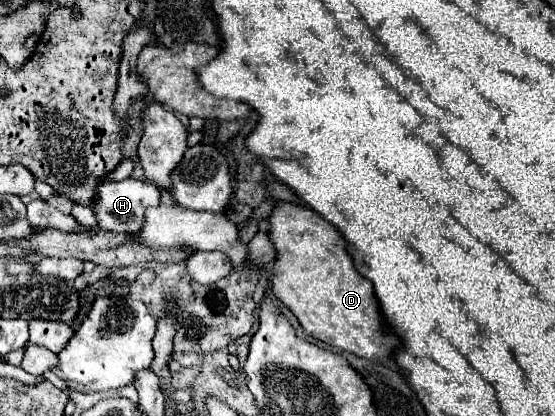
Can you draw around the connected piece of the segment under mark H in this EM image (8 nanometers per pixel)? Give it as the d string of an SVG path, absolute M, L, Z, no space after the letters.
M123 179L123 181L105 181L99 185L97 191L97 201L93 205L93 211L97 215L99 227L101 229L111 229L117 233L125 231L137 231L141 227L141 219L145 219L145 209L147 207L157 207L159 205L161 191L153 183L141 181L141 179Z

